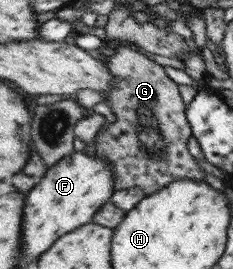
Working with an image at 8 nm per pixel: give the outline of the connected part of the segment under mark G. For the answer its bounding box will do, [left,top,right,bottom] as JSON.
[95,44,204,196]

